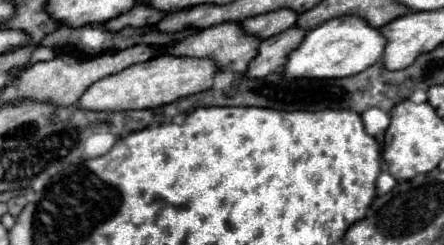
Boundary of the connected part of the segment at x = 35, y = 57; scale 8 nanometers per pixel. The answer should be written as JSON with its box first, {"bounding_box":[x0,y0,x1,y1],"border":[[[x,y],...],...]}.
{"bounding_box":[30,46,55,65],"border":[[[39,46],[34,50],[31,56],[30,65],[37,63],[39,61],[51,60],[55,57],[54,49],[50,47]]]}

